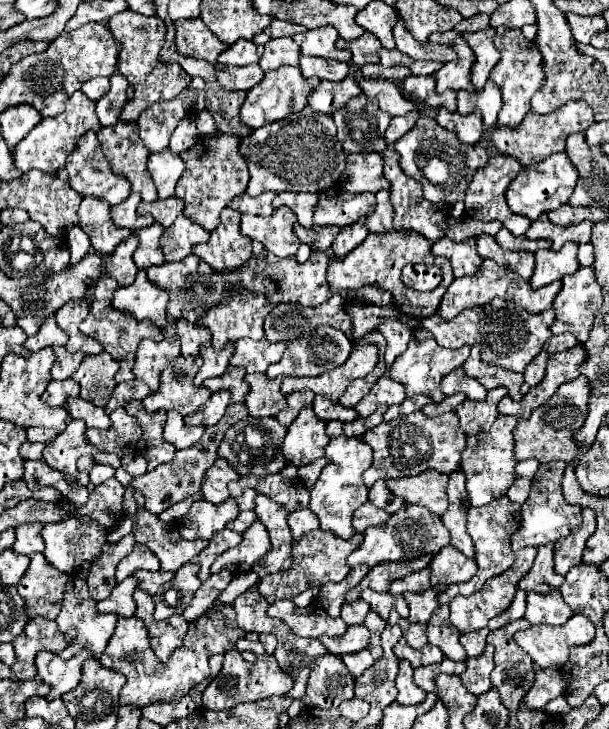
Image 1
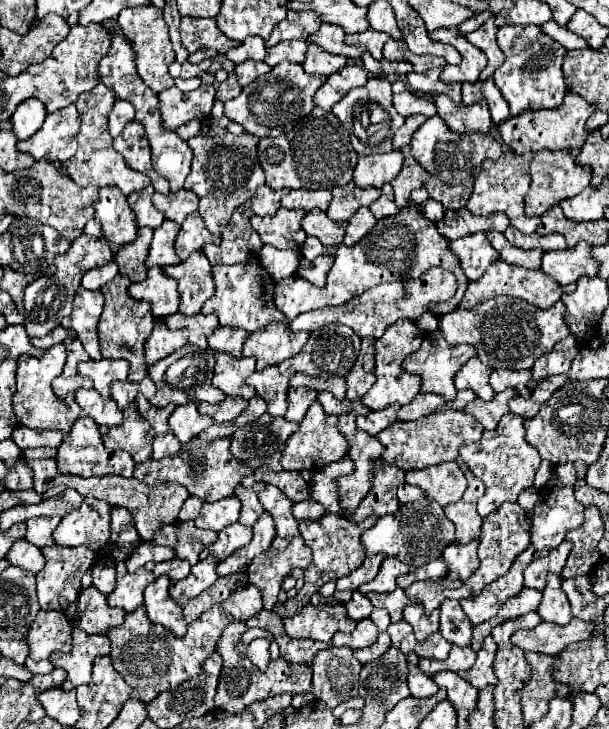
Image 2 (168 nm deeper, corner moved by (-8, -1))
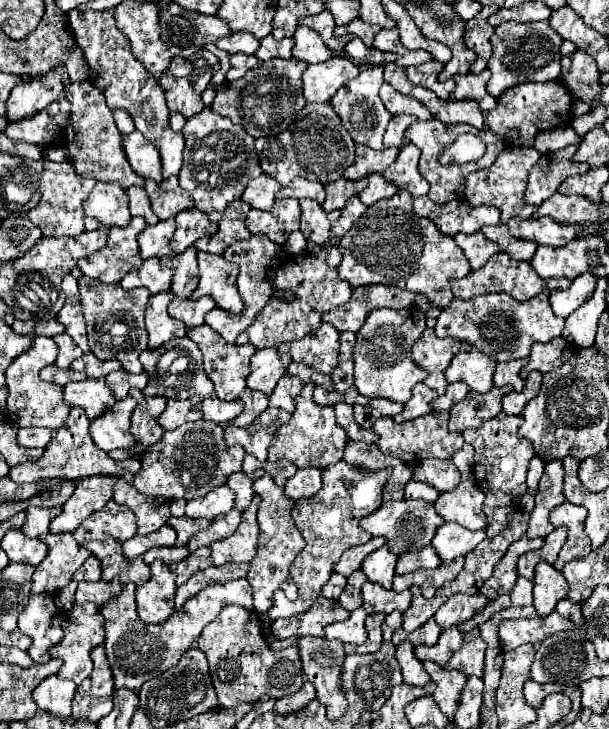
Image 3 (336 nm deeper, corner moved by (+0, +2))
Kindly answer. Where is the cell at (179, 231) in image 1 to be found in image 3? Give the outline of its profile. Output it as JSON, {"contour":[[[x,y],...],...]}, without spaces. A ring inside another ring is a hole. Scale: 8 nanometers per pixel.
{"contour":[[[196,207],[190,209],[190,211],[182,211],[178,217],[176,217],[176,233],[170,241],[170,247],[174,253],[184,253],[196,239],[200,237],[206,237],[210,233],[216,233],[216,225],[210,223],[208,215],[198,211]]]}

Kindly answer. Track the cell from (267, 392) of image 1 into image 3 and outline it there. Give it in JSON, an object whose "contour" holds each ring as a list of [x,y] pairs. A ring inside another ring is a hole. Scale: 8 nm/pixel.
{"contour":[[[264,347],[254,353],[252,359],[252,371],[246,379],[250,389],[258,389],[266,395],[272,395],[276,383],[286,373],[286,367],[278,355],[276,347]]]}

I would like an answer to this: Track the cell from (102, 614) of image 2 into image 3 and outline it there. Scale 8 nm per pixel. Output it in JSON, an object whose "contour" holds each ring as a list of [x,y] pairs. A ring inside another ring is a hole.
{"contour":[[[118,579],[114,581],[82,581],[78,583],[76,589],[76,603],[84,603],[84,601],[92,601],[98,603],[98,607],[106,601],[110,601],[114,595],[118,595],[118,591],[122,591],[122,583],[118,583]]]}

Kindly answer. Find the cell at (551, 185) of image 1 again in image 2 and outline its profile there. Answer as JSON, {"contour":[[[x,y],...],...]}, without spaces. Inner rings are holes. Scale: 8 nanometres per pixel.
{"contour":[[[538,150],[538,152],[534,152],[534,156],[530,160],[532,184],[526,194],[526,206],[524,206],[524,212],[528,216],[542,216],[548,208],[560,204],[562,200],[574,198],[590,184],[590,168],[578,166],[574,160],[576,154],[578,154],[578,150],[558,150],[558,152]]]}

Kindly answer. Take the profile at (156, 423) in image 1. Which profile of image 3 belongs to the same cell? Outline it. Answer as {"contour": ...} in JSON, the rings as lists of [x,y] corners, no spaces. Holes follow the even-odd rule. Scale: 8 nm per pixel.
{"contour":[[[130,389],[129,395],[138,401],[138,407],[132,413],[132,425],[130,425],[130,435],[134,437],[136,445],[134,445],[134,449],[114,449],[114,451],[110,451],[108,455],[112,459],[128,459],[128,457],[142,453],[150,445],[154,445],[164,433],[164,429],[154,421],[154,416],[148,413],[146,397],[149,396],[145,396],[138,389]]]}

